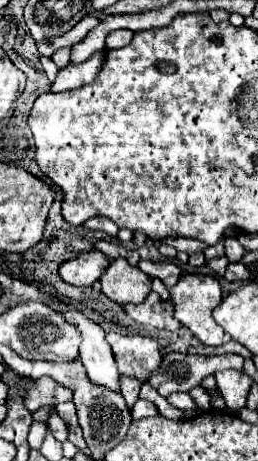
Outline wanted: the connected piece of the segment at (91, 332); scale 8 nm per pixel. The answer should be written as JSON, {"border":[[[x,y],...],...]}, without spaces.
{"border":[[[74,306],[62,310],[62,316],[82,332],[80,360],[86,368],[90,382],[104,386],[112,392],[120,392],[120,372],[116,368],[110,346],[104,340],[104,330],[96,322],[80,314]]]}

